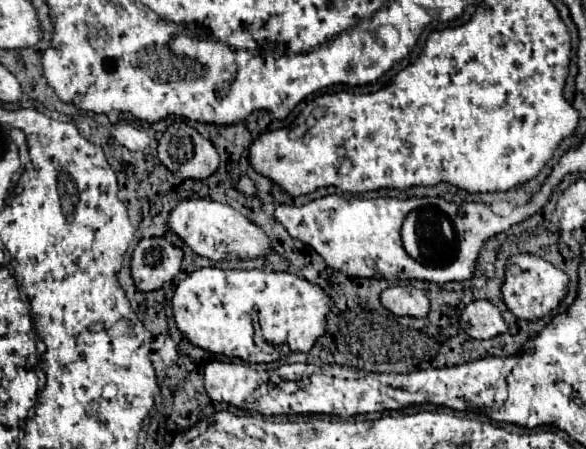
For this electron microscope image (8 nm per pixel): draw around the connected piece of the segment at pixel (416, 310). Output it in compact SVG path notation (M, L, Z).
M391 286L381 294L381 304L395 316L427 316L429 298L413 286Z

